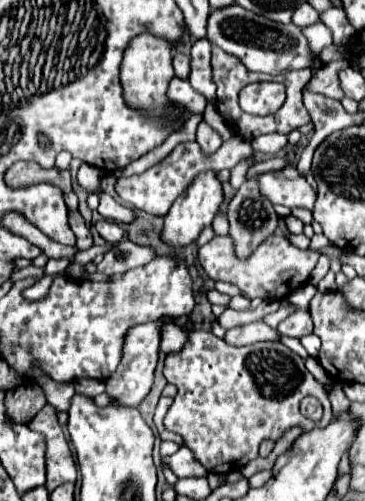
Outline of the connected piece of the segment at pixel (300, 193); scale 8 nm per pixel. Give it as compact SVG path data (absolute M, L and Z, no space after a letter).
M294 166L260 174L256 180L260 194L266 196L272 204L282 204L288 208L314 208L316 194Z

